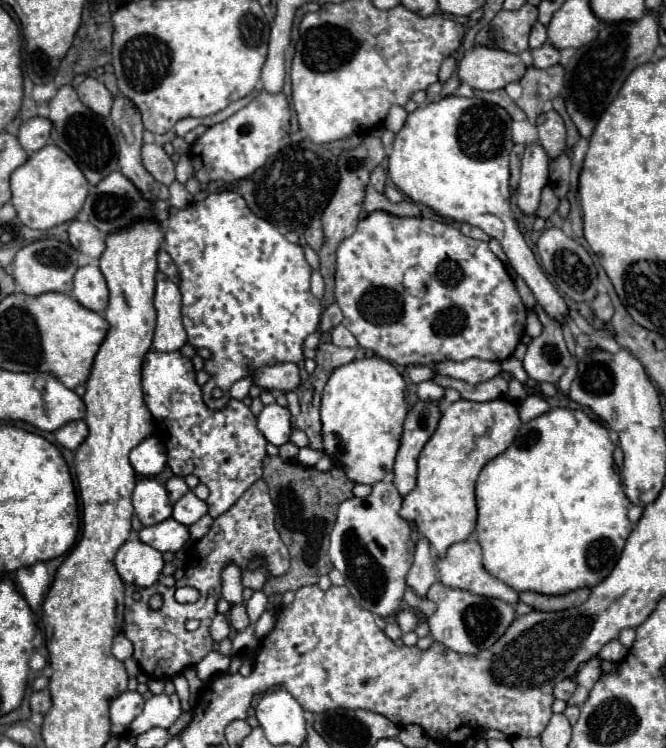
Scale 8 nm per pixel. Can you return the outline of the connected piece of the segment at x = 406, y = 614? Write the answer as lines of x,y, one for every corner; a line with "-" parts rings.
400,611
400,613
396,615
396,621
398,621
398,625
400,625
402,633
414,631
414,627
418,625
418,619
416,619
416,615
414,615
414,613
410,613
410,611

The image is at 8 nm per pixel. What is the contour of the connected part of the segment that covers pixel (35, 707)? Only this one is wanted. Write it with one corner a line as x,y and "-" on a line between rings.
42,689
42,691
34,691
34,693
32,693
32,697
30,697
30,707
32,707
32,711
38,711
38,713
46,713
46,711
52,707
50,691
48,691
48,689

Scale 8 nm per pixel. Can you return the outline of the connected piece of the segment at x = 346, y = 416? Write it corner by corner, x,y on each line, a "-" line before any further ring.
376,355
346,363
330,375
322,393
322,407
320,407
324,453
344,469
350,481
374,485
382,481
386,473
392,471
394,459
400,447
400,439
402,439
404,417
406,417
404,391
406,391
406,381
396,371
396,367
390,361
384,361

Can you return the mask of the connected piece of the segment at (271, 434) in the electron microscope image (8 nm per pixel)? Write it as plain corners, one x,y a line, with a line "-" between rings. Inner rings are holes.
280,405
264,407
262,413
258,415
258,429
268,439
268,443
280,447
280,445
288,443
288,439
290,439
290,433
292,433
290,417
292,415
290,415
288,407
280,407

